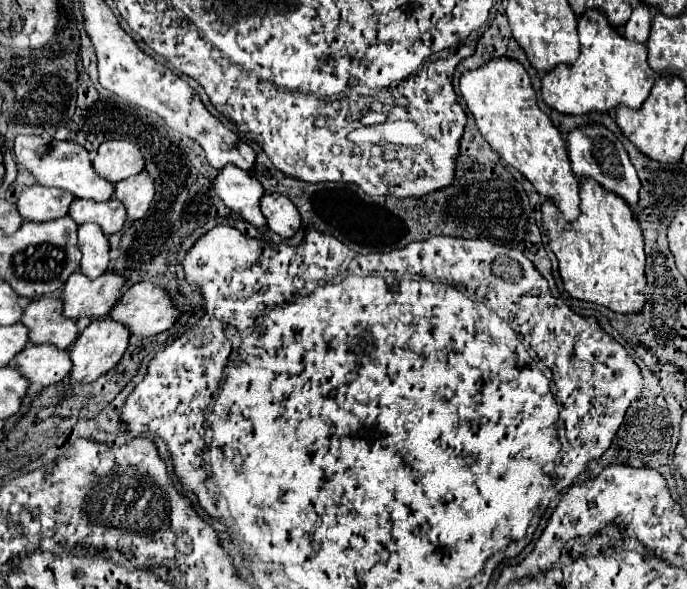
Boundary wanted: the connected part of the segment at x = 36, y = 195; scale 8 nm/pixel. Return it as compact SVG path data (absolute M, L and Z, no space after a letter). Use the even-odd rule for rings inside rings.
M34 184L18 196L16 208L24 222L46 222L66 216L72 200L74 196L66 190Z

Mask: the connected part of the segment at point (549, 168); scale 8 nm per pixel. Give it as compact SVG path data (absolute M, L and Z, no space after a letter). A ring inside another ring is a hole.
M506 56L494 58L476 70L464 72L460 78L460 92L468 110L474 114L478 130L500 158L522 172L544 198L554 200L568 220L574 220L580 212L580 198L566 142L552 120L538 108L536 92L524 66Z

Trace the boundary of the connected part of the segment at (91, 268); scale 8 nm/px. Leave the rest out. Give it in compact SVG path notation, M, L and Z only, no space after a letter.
M82 224L78 228L78 248L82 252L80 272L88 278L98 278L108 268L108 238L96 224Z

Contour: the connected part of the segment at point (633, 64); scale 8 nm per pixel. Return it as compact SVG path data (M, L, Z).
M586 10L578 18L580 56L574 64L558 64L542 76L544 102L564 114L586 114L592 110L604 112L618 104L640 108L648 98L656 72L648 66L648 48L642 42L628 40L606 18L602 10Z

